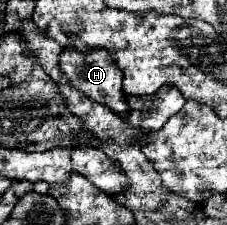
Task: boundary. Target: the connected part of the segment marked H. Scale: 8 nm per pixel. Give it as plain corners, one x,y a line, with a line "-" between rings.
62,49
62,53
60,53
60,71
86,97
110,107
118,115
124,115
128,111
128,105
124,103
124,95
122,95
124,73
118,69
118,65
114,63
112,53
108,53
108,49
90,49
90,53
80,53
76,49

